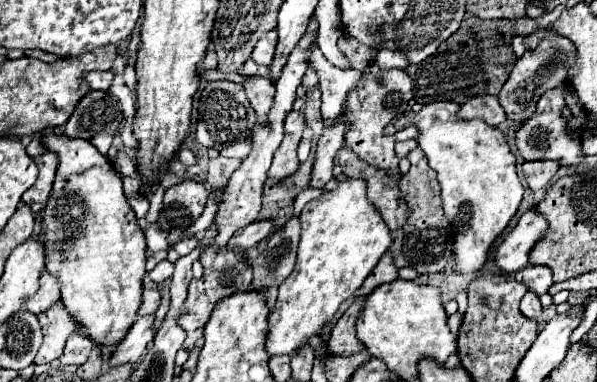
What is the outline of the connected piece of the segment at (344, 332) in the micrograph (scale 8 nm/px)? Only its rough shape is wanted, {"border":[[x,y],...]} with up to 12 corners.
{"border":[[366,295],[354,303],[334,325],[328,341],[332,355],[360,353],[356,319]]}

